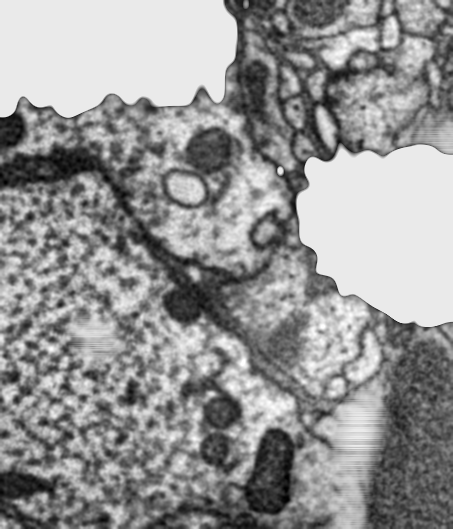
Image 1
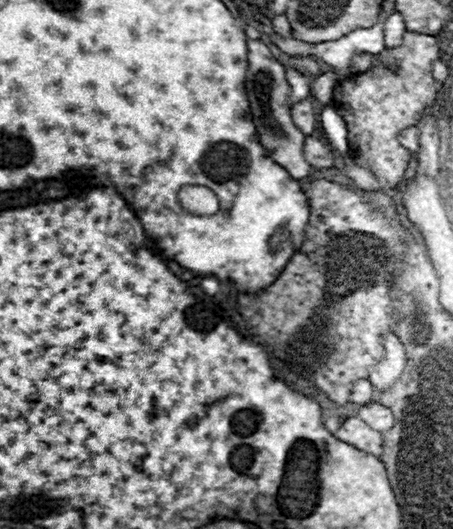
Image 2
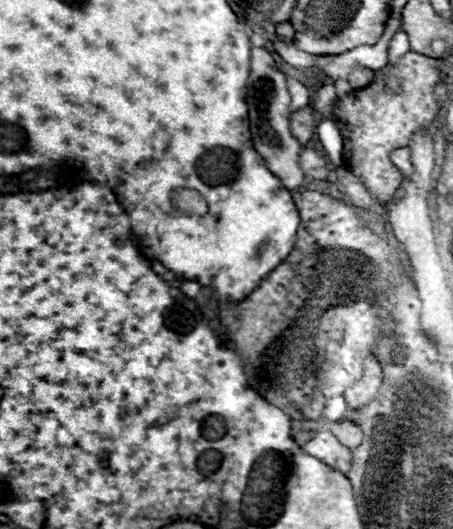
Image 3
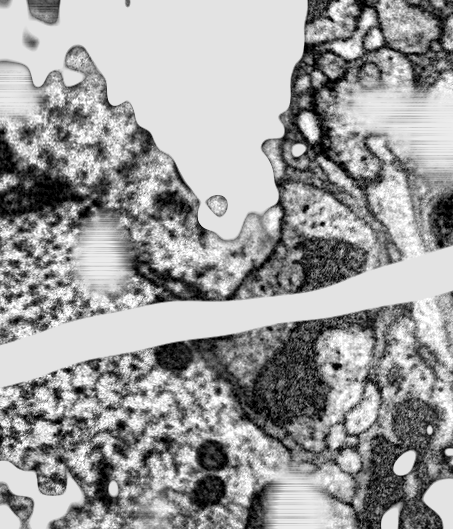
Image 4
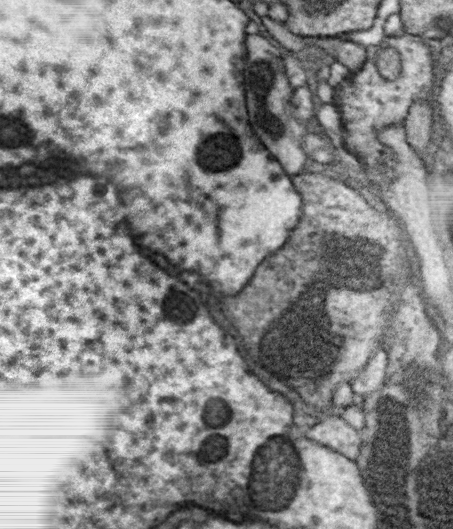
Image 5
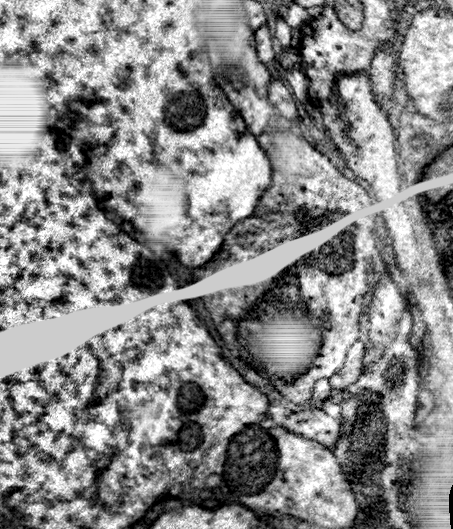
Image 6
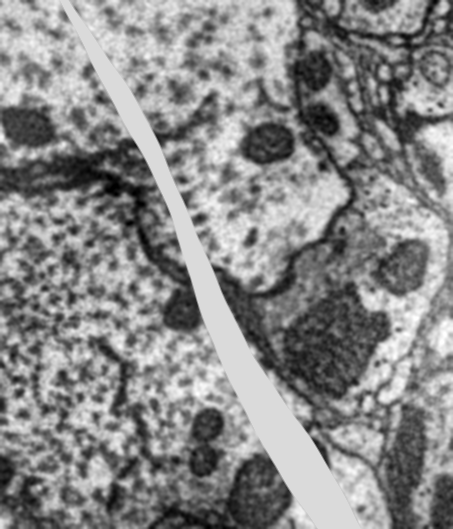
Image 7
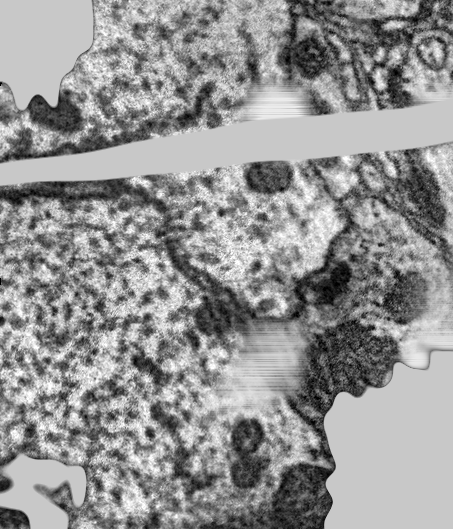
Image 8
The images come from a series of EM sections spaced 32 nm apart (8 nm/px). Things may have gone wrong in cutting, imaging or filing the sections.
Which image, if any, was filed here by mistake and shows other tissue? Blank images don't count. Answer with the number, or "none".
none

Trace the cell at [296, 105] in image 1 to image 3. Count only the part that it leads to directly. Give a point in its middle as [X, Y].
[302, 121]

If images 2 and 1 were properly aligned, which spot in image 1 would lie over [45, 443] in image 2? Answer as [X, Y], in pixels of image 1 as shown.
[19, 422]

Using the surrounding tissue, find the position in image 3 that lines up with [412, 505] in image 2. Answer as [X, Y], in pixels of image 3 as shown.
[374, 523]

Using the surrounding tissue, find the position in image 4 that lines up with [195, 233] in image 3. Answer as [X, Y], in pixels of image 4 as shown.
[179, 233]

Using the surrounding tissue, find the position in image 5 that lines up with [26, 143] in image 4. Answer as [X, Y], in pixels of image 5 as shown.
[43, 120]

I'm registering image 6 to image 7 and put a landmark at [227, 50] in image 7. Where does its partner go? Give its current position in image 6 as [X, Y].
[139, 16]

